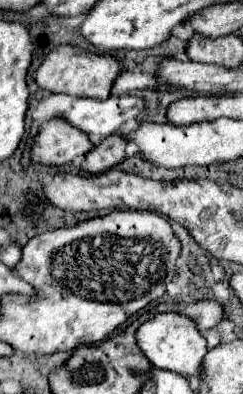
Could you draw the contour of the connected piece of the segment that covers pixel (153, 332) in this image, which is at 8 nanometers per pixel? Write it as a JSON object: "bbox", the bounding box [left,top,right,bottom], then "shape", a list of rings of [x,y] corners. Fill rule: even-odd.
{"bbox":[138,314,206,378],"shape":[[[156,314],[154,318],[150,318],[148,322],[144,322],[138,332],[138,346],[142,348],[142,352],[148,356],[148,360],[162,370],[170,370],[182,376],[198,376],[202,378],[202,364],[204,364],[204,356],[206,356],[206,338],[198,332],[198,328],[194,326],[194,322],[186,316],[180,314]]]}

